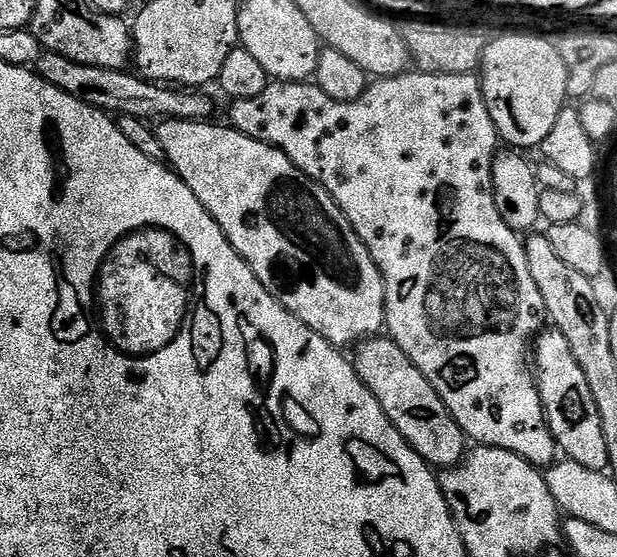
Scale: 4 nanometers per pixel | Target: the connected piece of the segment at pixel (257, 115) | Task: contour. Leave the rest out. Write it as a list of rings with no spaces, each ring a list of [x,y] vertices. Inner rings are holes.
[[[404,72],[398,74],[395,78],[381,78],[372,81],[368,85],[367,90],[357,100],[352,102],[342,102],[341,100],[333,100],[329,96],[325,96],[325,92],[321,92],[321,88],[307,82],[277,82],[272,81],[265,88],[265,92],[261,92],[261,96],[253,96],[253,100],[234,100],[231,105],[230,125],[234,129],[239,130],[245,136],[249,136],[253,140],[261,140],[270,146],[276,146],[281,152],[285,152],[285,156],[289,156],[289,160],[293,160],[293,164],[299,169],[299,173],[309,176],[317,184],[321,184],[329,192],[329,196],[341,208],[343,215],[349,220],[349,224],[357,232],[357,236],[361,240],[361,244],[365,244],[365,248],[369,252],[369,256],[373,256],[373,260],[377,264],[377,268],[383,277],[385,284],[385,308],[387,316],[385,319],[386,333],[401,348],[401,352],[405,352],[405,356],[409,356],[409,360],[413,360],[413,364],[417,364],[417,368],[421,368],[421,372],[425,376],[425,380],[429,380],[429,384],[433,384],[433,388],[437,392],[437,396],[441,396],[441,400],[445,404],[445,408],[449,408],[449,412],[453,416],[453,420],[457,420],[457,424],[463,429],[464,434],[472,443],[481,446],[496,446],[502,450],[513,452],[517,456],[521,456],[526,462],[530,462],[536,468],[547,468],[556,461],[557,447],[555,437],[551,434],[551,429],[547,423],[547,414],[543,411],[543,401],[539,395],[539,388],[535,380],[532,367],[529,365],[529,355],[533,350],[533,343],[537,335],[544,329],[545,319],[547,318],[547,309],[545,308],[545,300],[541,300],[541,291],[537,288],[532,274],[529,272],[529,262],[525,260],[525,250],[523,248],[524,239],[513,228],[509,228],[509,224],[505,224],[505,220],[501,220],[501,212],[497,212],[497,204],[493,200],[491,169],[493,168],[493,160],[501,146],[501,139],[497,128],[493,124],[493,118],[489,116],[489,110],[485,104],[483,96],[483,83],[478,73],[474,74],[424,74],[422,72]]]

